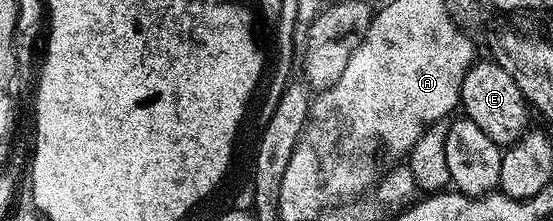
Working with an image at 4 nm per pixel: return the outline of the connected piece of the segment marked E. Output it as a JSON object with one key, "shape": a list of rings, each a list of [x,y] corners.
{"shape":[[[477,60],[469,67],[467,76],[463,76],[459,106],[464,117],[474,121],[502,148],[508,148],[518,142],[530,125],[531,110],[521,95],[519,84],[515,84],[515,80],[511,80],[511,75],[503,72],[503,68],[499,68],[499,64],[492,60]]]}

